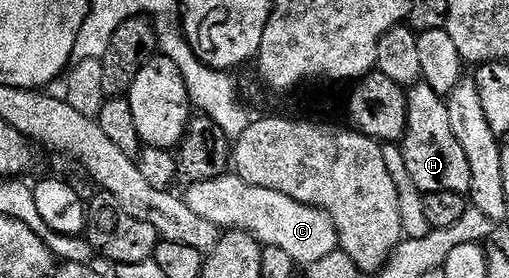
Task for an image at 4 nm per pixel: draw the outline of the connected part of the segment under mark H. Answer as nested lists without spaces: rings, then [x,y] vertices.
[[[422,81],[413,83],[408,91],[408,134],[402,140],[402,150],[410,178],[425,195],[439,191],[468,195],[470,161],[466,161],[466,152],[458,145],[458,137],[454,137],[445,96],[434,93],[434,89]]]

